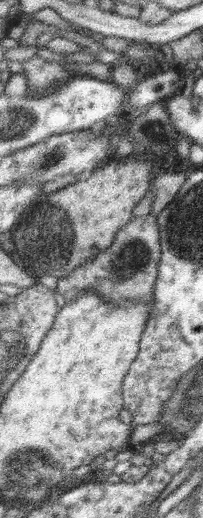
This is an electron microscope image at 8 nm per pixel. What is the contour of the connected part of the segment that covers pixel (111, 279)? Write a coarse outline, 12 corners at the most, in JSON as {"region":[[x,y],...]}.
{"region":[[158,215],[135,218],[94,261],[59,278],[66,301],[151,301],[162,261]]}

